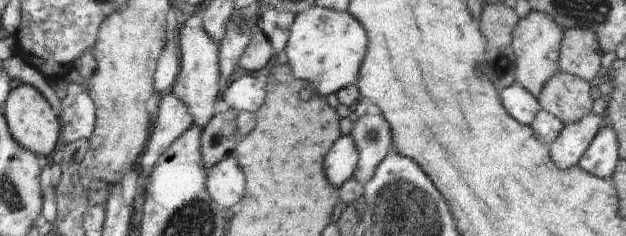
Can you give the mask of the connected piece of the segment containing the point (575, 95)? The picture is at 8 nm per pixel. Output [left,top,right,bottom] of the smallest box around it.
[538,70,593,125]

